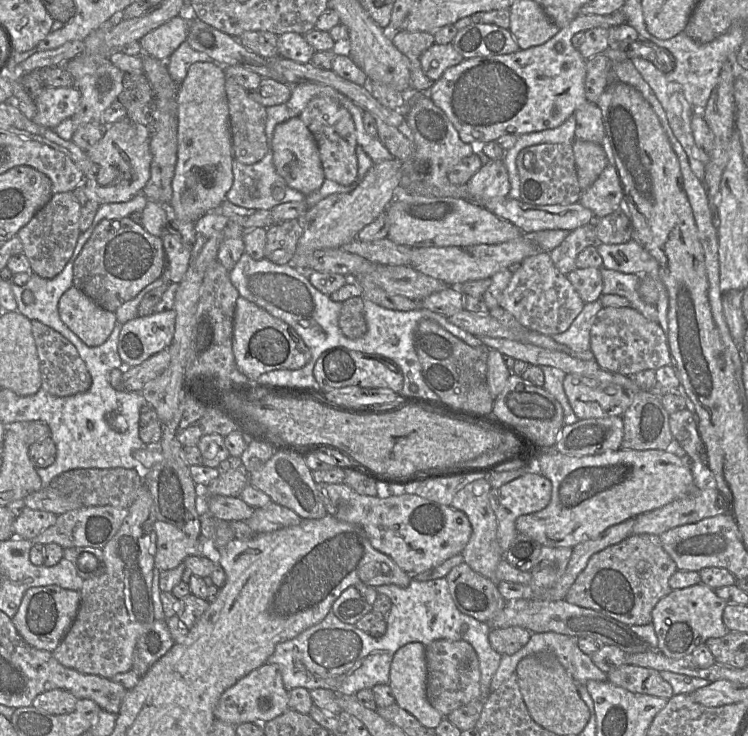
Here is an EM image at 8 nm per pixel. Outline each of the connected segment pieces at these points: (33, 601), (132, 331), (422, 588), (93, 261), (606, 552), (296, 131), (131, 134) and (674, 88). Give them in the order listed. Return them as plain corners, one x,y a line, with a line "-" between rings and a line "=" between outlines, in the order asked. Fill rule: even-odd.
58,585
37,586
28,589
17,613
11,618
21,637
36,649
52,652
60,644
73,623
80,607
80,591
=
168,310
136,317
125,324
118,337
118,354
125,366
134,367
167,349
175,331
176,312
=
446,577
428,581
412,579
405,588
381,585
375,589
378,594
384,594
391,600
391,608
386,615
387,630
382,637
374,638
354,624
341,621
330,611
321,622
295,638
276,645
267,663
279,666
288,691
298,687
308,690
325,688
338,695
354,696
362,689
389,683
394,654
405,644
420,642
427,646
435,640
444,639
466,641
474,648
480,669
479,699
487,699
491,693
491,680
500,665
501,654
489,642
489,625
458,610
450,595
=
129,217
103,219
94,228
73,266
73,287
82,291
101,308
115,313
125,302
133,299
147,285
161,277
165,270
165,250
161,237
150,234
=
631,535
619,543
593,554
586,567
571,585
565,600
568,603
603,613
628,626
650,624
653,608
662,597
672,590
669,586
669,579
676,571
677,566
663,549
659,535
=
300,116
276,125
272,136
272,151
274,167
289,187
304,195
319,190
325,177
318,146
=
127,115
120,121
106,125
104,136
86,151
88,158
97,166
97,173
83,181
87,197
99,205
131,200
142,192
151,174
152,154
147,128
134,123
=
634,57
631,60
643,79
654,91
665,111
675,138
688,156
693,173
703,182
705,164
699,160
699,151
691,130
691,118
694,114
694,108
685,99
680,84
669,81
666,74
648,60
640,57

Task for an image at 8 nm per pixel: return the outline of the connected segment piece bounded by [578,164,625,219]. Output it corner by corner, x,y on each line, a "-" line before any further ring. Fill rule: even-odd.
608,164
596,181
582,190
578,203
590,209
595,219
601,219
617,210
625,211
623,187
615,165

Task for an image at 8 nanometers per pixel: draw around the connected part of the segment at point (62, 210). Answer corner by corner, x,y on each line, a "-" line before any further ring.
72,192
52,194
50,200
31,218
17,235
22,242
24,255
30,263
31,272
46,279
56,277
71,258
79,230
81,206

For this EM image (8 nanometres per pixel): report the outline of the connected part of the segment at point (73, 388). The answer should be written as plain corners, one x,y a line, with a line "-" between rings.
38,320
31,321
31,331
37,349
41,388
57,397
72,396
87,391
92,380
76,347
60,333

